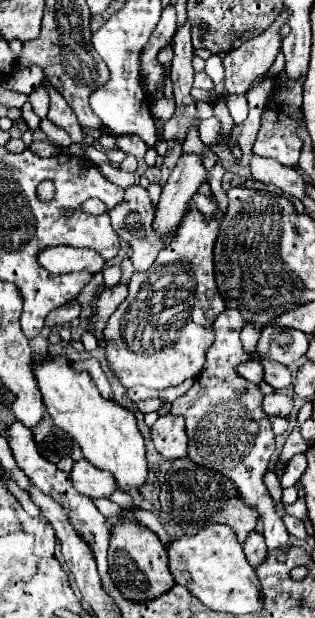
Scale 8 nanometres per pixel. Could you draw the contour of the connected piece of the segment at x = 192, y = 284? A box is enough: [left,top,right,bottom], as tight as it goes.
[104,208,224,390]

